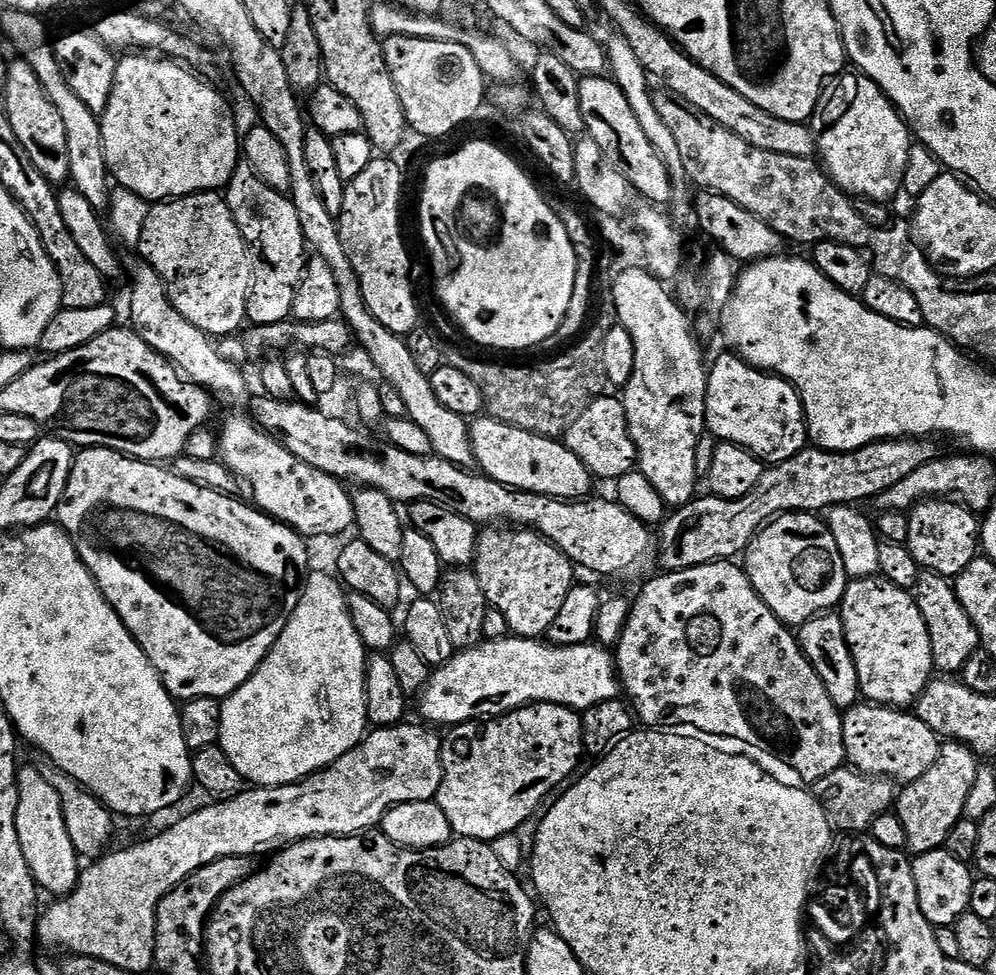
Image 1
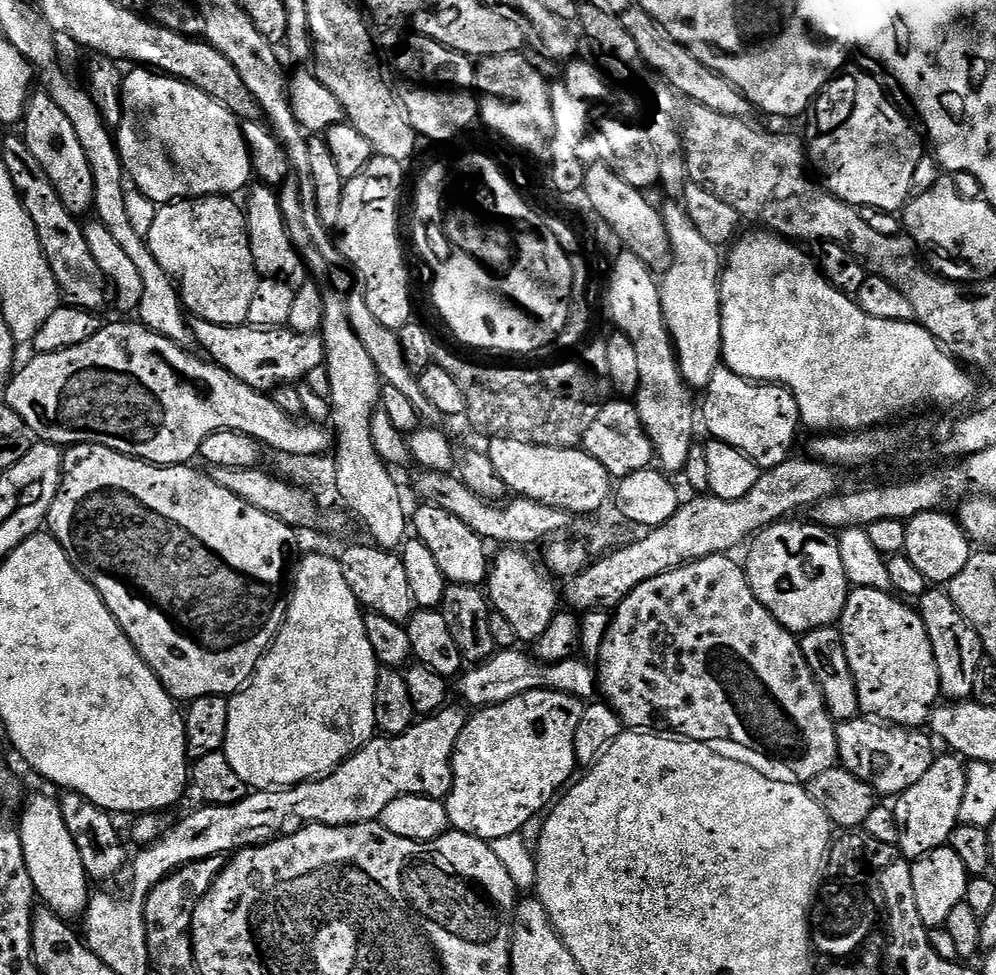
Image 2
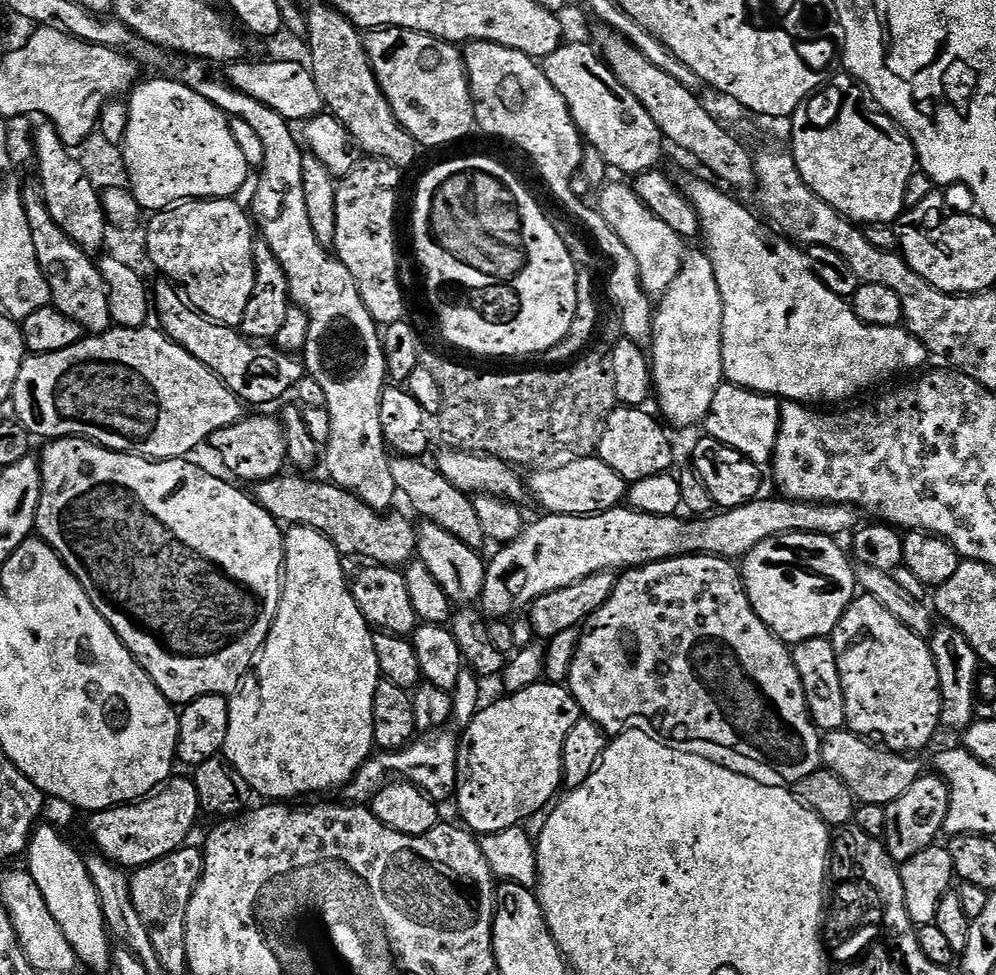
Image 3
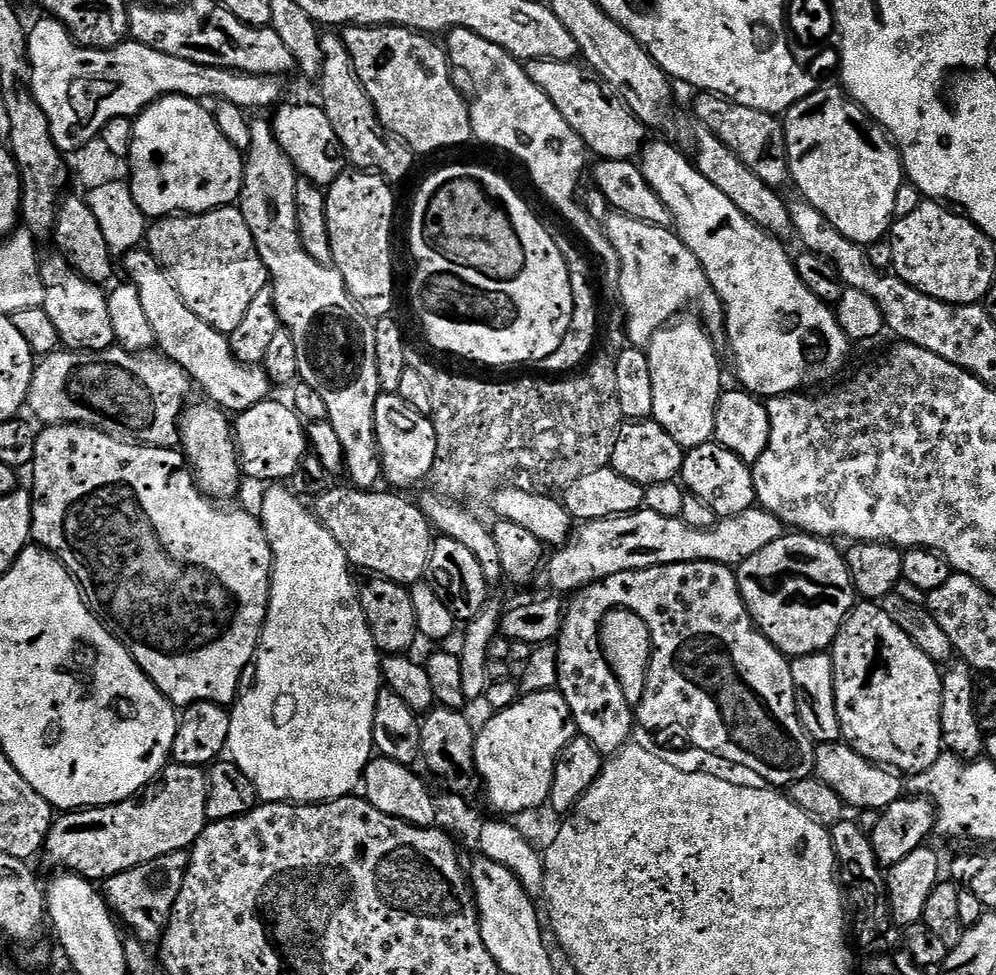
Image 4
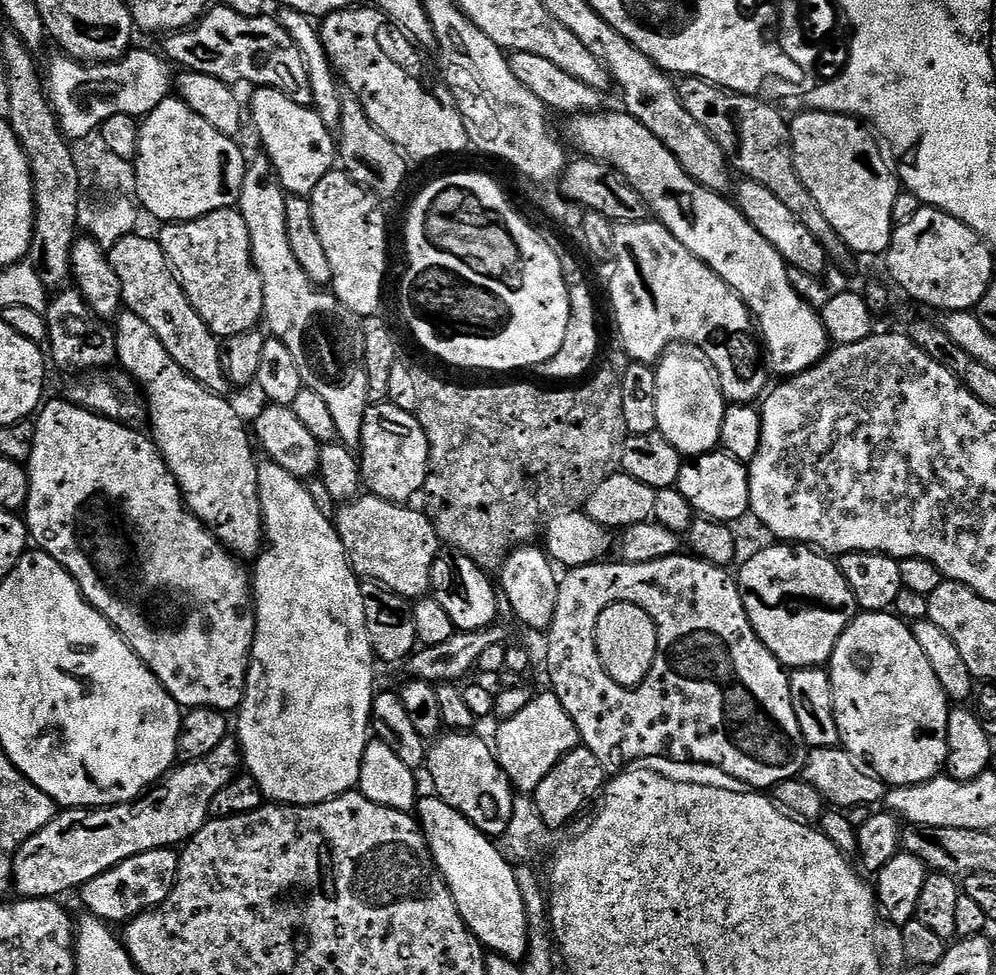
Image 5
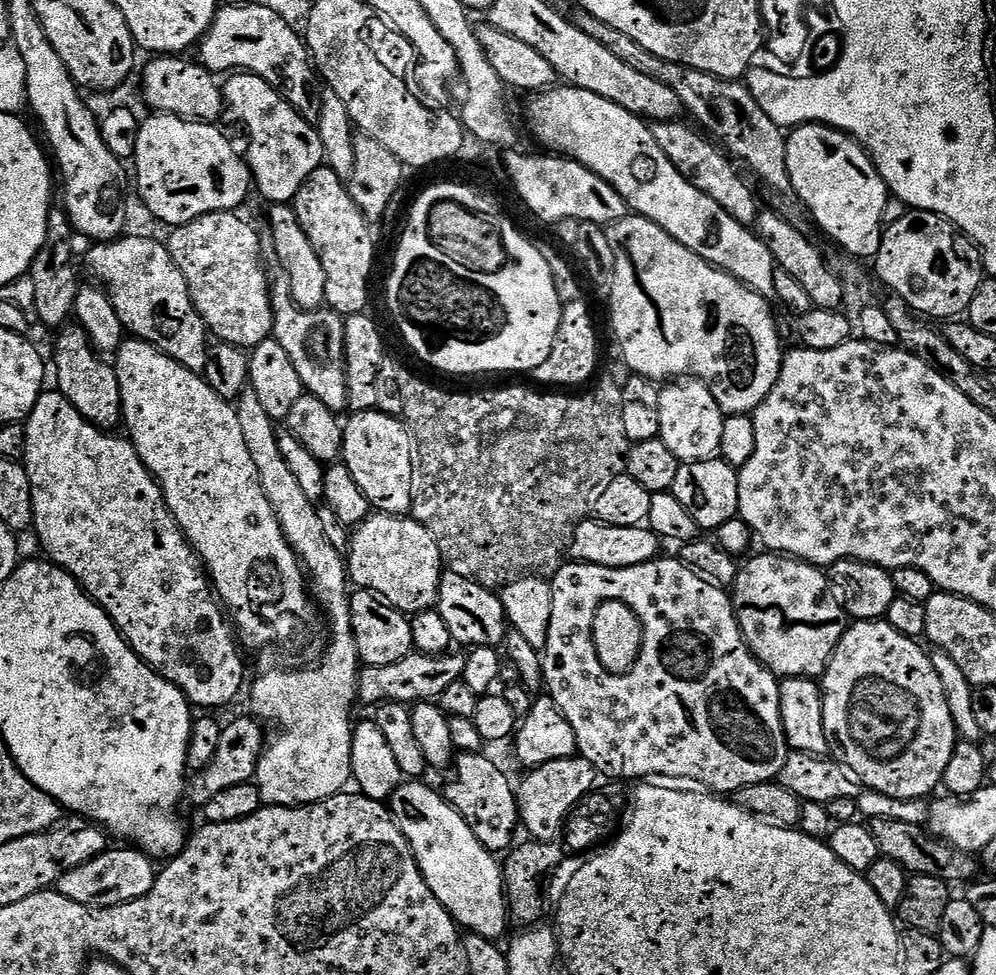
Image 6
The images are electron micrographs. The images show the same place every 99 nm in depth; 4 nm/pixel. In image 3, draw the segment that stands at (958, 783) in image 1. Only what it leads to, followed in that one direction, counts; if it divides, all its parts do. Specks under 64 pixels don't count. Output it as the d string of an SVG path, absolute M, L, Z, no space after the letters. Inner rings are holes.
M921 774L916 779L914 786L902 794L902 798L894 798L885 807L885 834L884 845L888 848L890 858L902 865L914 854L933 847L936 840L944 832L944 823L947 818L947 811L950 810L951 790L947 782L939 774Z

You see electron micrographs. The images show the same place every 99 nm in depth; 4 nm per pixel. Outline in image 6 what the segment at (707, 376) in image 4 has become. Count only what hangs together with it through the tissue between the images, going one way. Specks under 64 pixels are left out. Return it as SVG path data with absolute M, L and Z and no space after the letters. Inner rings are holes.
M680 378L668 382L660 389L658 398L659 440L682 462L693 464L699 460L713 459L722 442L725 413L718 406L714 394L700 380Z

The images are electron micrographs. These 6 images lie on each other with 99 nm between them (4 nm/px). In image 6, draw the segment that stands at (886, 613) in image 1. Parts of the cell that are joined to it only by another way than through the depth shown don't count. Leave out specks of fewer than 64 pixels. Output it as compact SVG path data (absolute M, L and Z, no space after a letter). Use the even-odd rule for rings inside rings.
M887 619L857 620L848 627L838 646L832 651L832 657L828 659L828 668L822 677L824 697L822 718L826 726L826 734L834 741L835 747L836 744L840 747L839 755L842 757L843 764L854 773L865 789L900 800L924 800L935 788L939 789L946 774L946 766L950 763L950 754L954 754L954 746L958 743L956 723L954 718L950 718L950 706L946 706L946 694L942 690L942 682L934 670L931 655L927 651L924 653L920 646L917 641L898 634L898 630L894 630L894 626L890 626Z

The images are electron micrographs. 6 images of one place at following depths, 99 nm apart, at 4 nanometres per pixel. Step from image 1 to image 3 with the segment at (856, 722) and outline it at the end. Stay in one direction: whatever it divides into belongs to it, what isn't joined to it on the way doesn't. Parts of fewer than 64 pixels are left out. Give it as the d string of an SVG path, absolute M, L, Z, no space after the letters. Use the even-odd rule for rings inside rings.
M853 732L823 733L820 742L820 762L827 771L832 772L856 795L857 801L863 804L880 804L887 806L894 798L902 798L910 786L922 774L919 759L908 754L889 752L883 746L877 746L871 739L855 736Z

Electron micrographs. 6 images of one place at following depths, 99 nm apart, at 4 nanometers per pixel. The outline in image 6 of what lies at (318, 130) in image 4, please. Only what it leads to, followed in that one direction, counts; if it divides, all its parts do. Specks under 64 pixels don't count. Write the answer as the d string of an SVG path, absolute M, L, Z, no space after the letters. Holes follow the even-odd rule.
M237 71L223 81L222 87L227 119L237 120L248 131L246 163L255 187L257 184L272 204L295 201L310 174L325 163L319 131L303 120L276 89L252 72Z

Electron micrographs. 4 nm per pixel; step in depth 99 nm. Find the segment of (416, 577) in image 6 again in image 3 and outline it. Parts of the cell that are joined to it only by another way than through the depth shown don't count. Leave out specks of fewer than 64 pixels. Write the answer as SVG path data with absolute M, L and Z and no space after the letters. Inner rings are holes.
M281 474L275 476L274 478L270 478L266 482L262 482L261 484L255 485L254 488L254 498L259 502L261 506L263 506L270 515L274 517L275 520L279 520L281 525L284 526L299 526L301 528L313 528L314 530L318 530L323 534L327 540L334 545L334 547L340 552L341 557L349 558L348 556L365 556L363 559L365 561L374 563L374 564L385 564L388 568L400 568L401 566L407 565L409 561L416 556L416 533L417 529L412 528L412 524L407 520L404 516L392 516L393 514L385 514L382 512L375 512L370 506L366 506L366 502L362 502L358 498L354 498L350 495L346 490L342 490L337 484L333 484L331 482L323 482L324 484L315 484L314 481L308 480L312 478L305 478L300 474L292 474L296 476L288 476L289 474Z

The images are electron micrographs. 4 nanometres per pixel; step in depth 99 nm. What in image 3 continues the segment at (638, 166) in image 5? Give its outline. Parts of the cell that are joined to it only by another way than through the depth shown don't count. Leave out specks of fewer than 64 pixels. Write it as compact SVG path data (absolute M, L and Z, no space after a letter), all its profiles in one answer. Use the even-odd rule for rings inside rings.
M692 180L683 185L682 191L700 219L703 247L714 268L718 294L722 294L722 362L727 383L764 396L774 396L784 402L840 406L843 400L899 372L925 367L924 360L929 359L929 354L907 328L863 324L845 297L826 290L826 286L810 274L804 252L795 243L773 231L759 215L756 217L750 209L731 200L727 191L716 188L711 188L704 180Z

